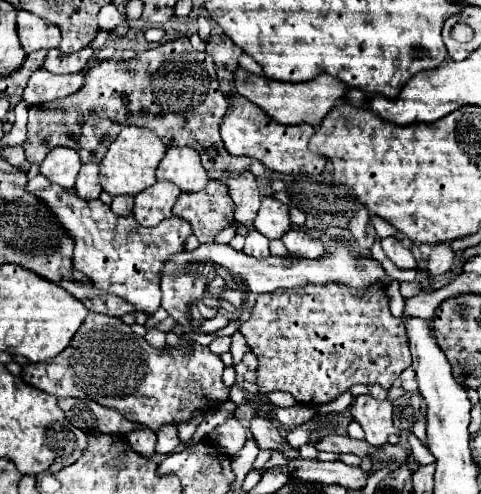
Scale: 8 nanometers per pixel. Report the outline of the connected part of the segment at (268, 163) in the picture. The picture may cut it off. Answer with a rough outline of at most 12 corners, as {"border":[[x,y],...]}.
{"border":[[242,96],[220,136],[232,156],[282,174],[320,174],[310,124],[284,126]]}

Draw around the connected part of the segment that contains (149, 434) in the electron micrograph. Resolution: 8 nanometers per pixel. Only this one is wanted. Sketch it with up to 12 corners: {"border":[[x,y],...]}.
{"border":[[140,426],[126,440],[142,456],[156,450],[156,434]]}

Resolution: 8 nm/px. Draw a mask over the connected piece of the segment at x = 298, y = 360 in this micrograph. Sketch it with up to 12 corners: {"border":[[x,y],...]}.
{"border":[[280,288],[240,332],[260,392],[332,402],[412,364],[386,292]]}

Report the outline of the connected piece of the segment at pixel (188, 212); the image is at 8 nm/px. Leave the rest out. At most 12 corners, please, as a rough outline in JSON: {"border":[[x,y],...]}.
{"border":[[210,180],[172,208],[200,242],[234,222],[228,186]]}

